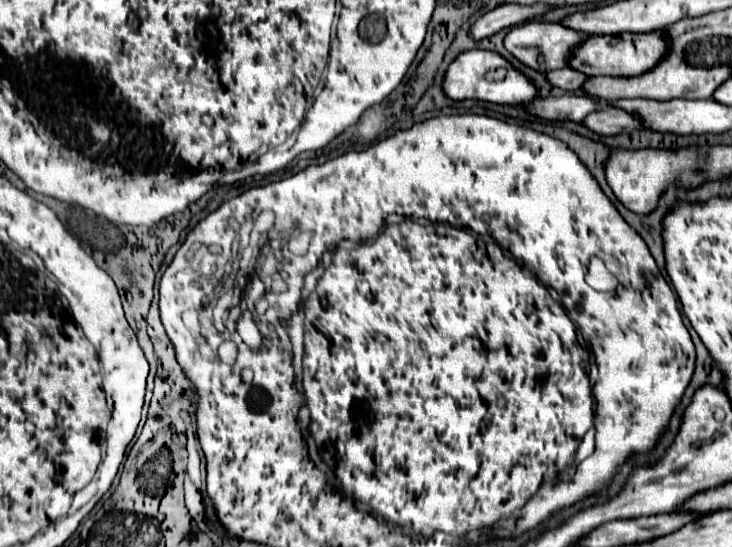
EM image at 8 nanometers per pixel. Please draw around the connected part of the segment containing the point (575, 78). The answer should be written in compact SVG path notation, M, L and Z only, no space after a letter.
M560 68L560 70L552 70L552 72L546 72L544 74L546 80L556 86L556 88L562 88L566 92L578 92L582 82L586 80L584 74L580 72L572 72L572 68Z

